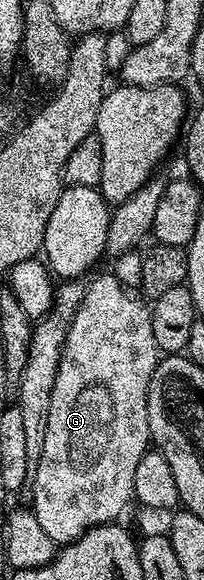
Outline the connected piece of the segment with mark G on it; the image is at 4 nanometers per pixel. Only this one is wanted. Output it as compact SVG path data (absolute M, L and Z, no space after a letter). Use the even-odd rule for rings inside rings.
M114 273L99 274L86 283L81 304L67 329L57 384L53 384L53 400L49 400L45 444L41 448L41 460L33 467L33 509L37 524L57 544L75 542L95 526L114 523L118 519L115 517L127 505L132 505L137 463L152 445L147 393L161 352L157 340L153 340L150 309L142 297L135 297L139 296L122 286Z

